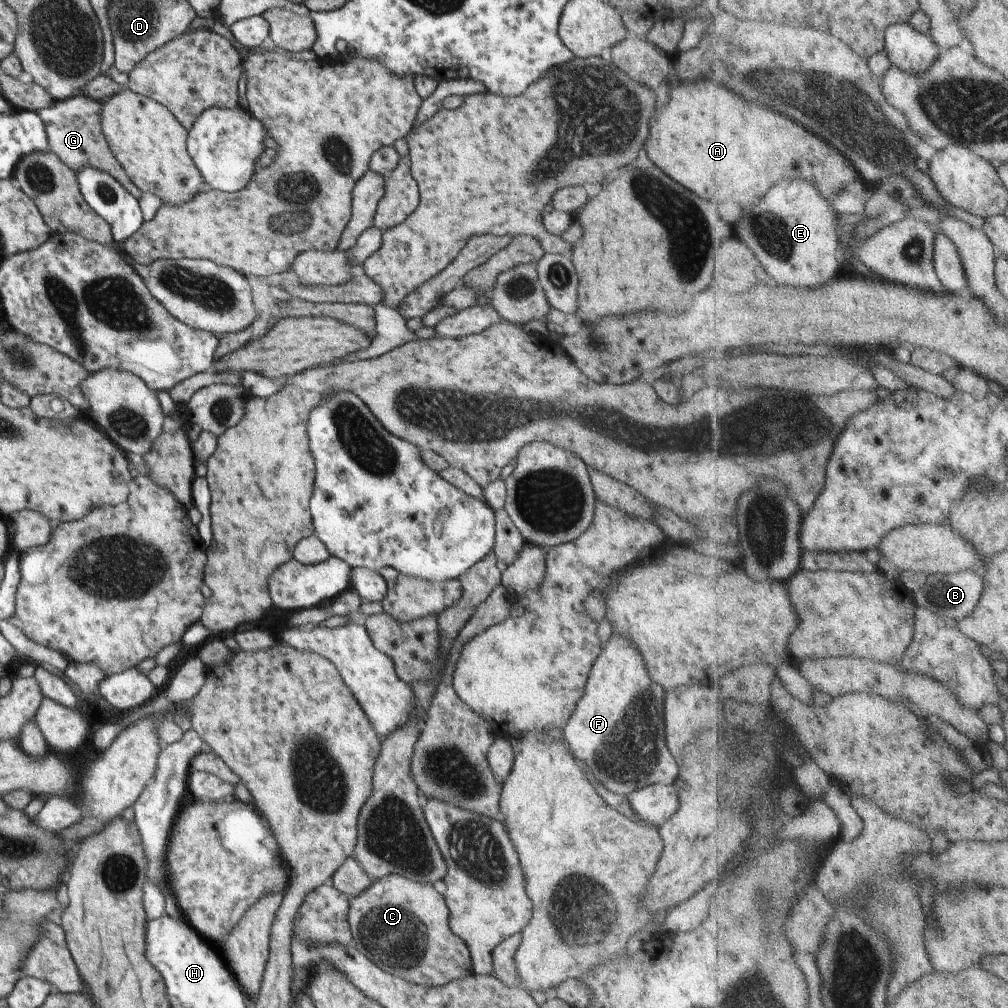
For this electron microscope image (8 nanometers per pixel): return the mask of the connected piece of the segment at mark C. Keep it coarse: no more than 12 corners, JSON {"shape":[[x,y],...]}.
{"shape":[[399,874],[352,898],[351,945],[410,984],[474,974],[441,888]]}

